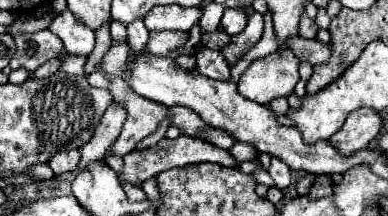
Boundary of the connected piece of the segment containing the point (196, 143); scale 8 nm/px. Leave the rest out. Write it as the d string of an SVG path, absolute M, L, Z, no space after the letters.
M181 135L179 139L167 139L163 137L157 145L149 147L147 155L139 155L137 151L133 151L131 155L125 155L123 157L123 171L121 171L121 179L125 181L131 181L133 185L141 185L145 179L151 179L155 175L159 175L161 171L167 171L167 169L173 169L173 167L185 167L185 165L191 165L191 163L203 163L203 161L213 161L213 163L219 163L223 167L237 167L237 159L225 151L225 149L219 149L211 143L201 143L199 139L195 137L189 137L189 135Z

